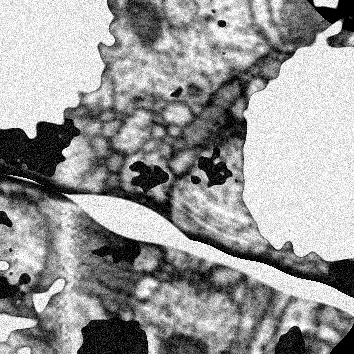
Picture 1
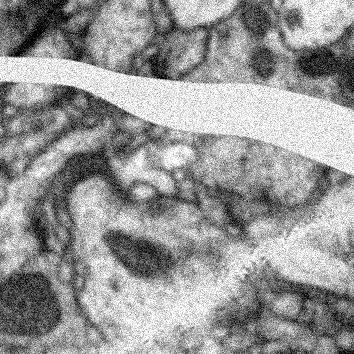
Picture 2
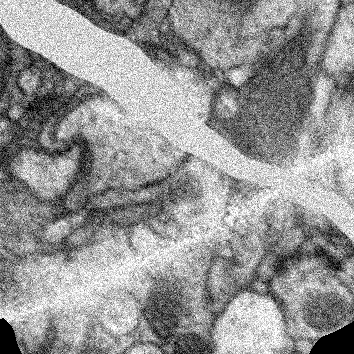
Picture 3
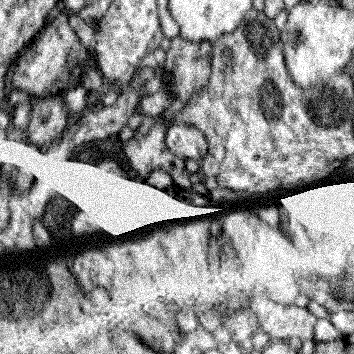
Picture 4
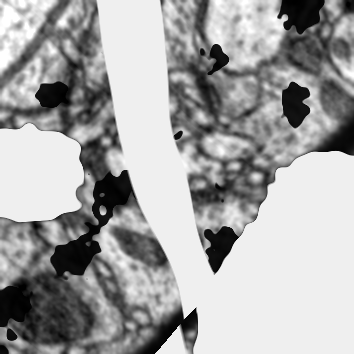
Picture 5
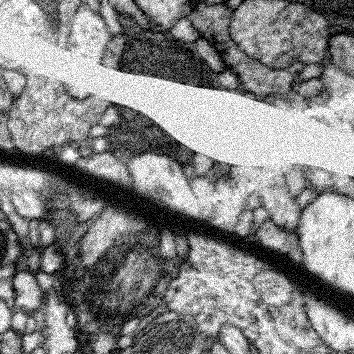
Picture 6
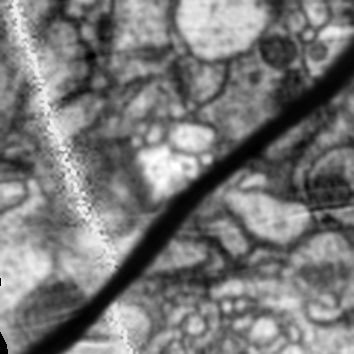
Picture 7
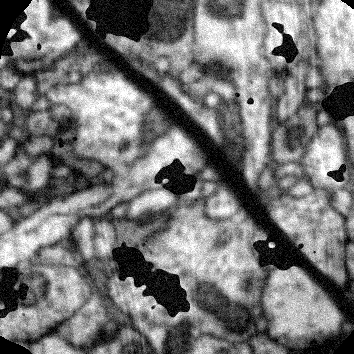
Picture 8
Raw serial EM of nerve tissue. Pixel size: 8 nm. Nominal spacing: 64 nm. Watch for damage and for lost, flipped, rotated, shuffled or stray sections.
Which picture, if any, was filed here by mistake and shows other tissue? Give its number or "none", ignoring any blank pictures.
none

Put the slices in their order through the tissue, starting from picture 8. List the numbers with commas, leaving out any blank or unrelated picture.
8, 2, 4, 5, 7, 1, 3, 6

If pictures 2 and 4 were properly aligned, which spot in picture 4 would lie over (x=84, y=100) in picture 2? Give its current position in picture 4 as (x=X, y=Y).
(x=97, y=80)

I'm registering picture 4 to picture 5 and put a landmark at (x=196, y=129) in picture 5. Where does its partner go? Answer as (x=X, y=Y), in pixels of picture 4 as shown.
(x=158, y=121)

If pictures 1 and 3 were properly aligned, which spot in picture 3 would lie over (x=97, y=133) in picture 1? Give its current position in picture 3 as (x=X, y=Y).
(x=239, y=239)

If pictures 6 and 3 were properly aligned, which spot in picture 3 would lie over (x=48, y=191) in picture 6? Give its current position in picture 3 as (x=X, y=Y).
(x=50, y=94)

